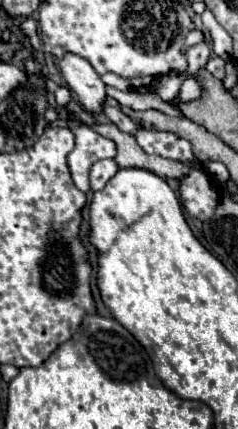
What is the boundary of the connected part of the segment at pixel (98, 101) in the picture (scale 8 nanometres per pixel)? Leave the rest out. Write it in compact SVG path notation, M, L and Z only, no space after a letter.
M65 53L59 61L59 69L73 93L77 93L81 105L87 111L101 113L101 105L105 103L105 83L93 69L93 65L75 55L75 53Z

